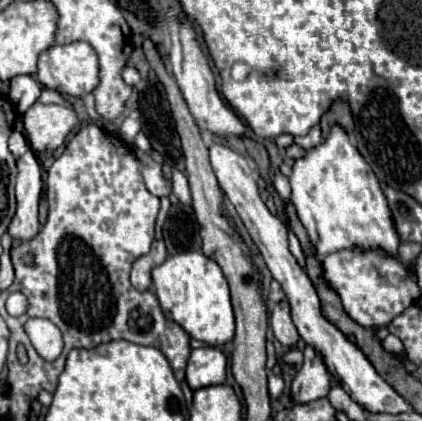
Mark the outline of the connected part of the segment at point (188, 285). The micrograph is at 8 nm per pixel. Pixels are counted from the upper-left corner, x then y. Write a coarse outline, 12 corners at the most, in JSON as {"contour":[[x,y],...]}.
{"contour":[[203,252],[153,268],[167,318],[223,346],[235,334],[229,286]]}

